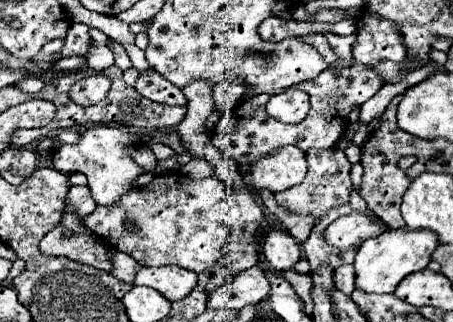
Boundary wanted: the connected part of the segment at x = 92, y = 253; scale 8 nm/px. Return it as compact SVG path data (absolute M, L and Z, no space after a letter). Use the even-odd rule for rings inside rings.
M65 212L59 226L51 230L41 240L41 252L47 256L67 256L71 260L77 260L81 264L89 264L93 268L111 272L113 262L109 258L109 252L113 248L109 242L93 234L87 226L83 226L73 212ZM65 234L71 236L65 236Z

